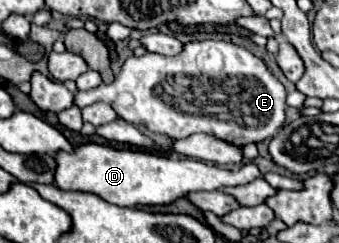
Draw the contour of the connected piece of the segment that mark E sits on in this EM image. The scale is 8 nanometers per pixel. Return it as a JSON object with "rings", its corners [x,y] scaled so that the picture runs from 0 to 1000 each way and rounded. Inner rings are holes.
{"rings":[[[569,169],[546,177],[546,202],[528,226],[481,235],[434,218],[422,235],[381,235],[339,333],[327,350],[292,350],[268,374],[227,374],[215,424],[245,449],[268,424],[304,416],[339,449],[339,465],[398,514],[428,514],[440,539],[487,547],[504,572],[546,572],[569,547],[622,547],[687,597],[764,588],[788,564],[805,564],[841,506],[841,366],[799,309],[770,243],[758,243],[729,202],[664,177],[664,169]],[[593,325],[628,325],[622,350],[593,374]]]}

